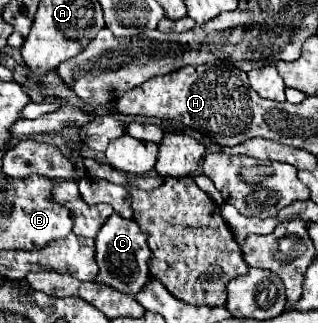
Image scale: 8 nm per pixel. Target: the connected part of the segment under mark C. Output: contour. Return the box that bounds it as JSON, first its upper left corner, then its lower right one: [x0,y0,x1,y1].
[95,212,153,294]

